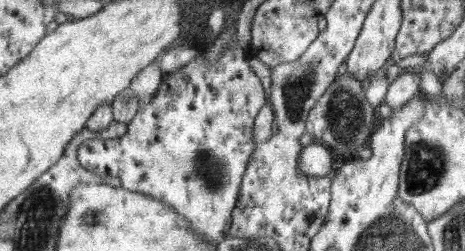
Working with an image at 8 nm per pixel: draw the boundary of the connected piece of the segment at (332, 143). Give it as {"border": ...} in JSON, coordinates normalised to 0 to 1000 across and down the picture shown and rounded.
{"border":[[[748,283],[733,287],[723,323],[705,351],[682,422],[665,450],[662,530],[677,562],[697,570],[740,649],[766,633],[766,610],[796,582],[798,542],[809,518],[804,426],[787,386],[778,327]]]}

